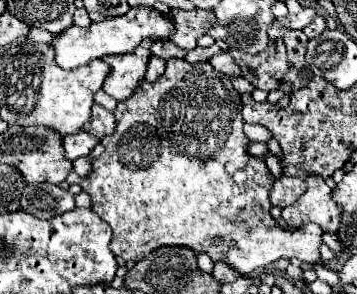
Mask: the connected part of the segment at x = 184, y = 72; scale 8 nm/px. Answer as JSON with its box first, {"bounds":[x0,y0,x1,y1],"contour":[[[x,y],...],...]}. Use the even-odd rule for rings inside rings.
{"bounds":[68,59,322,275],"contour":[[[168,59],[166,63],[166,71],[162,73],[162,77],[158,77],[154,83],[142,79],[142,85],[138,85],[138,89],[132,93],[132,97],[128,97],[126,101],[120,101],[114,109],[114,117],[116,117],[116,131],[112,135],[102,137],[102,145],[104,145],[104,153],[98,159],[92,159],[92,173],[88,177],[78,177],[74,181],[68,183],[78,183],[82,187],[82,191],[86,191],[92,199],[92,211],[98,213],[104,221],[108,221],[108,225],[112,227],[112,251],[116,257],[122,257],[124,261],[140,261],[144,257],[148,257],[152,251],[160,249],[160,247],[186,247],[192,249],[194,253],[208,253],[210,259],[214,263],[222,261],[230,267],[234,267],[240,275],[248,275],[264,265],[270,265],[282,257],[288,259],[298,259],[304,263],[320,263],[320,245],[322,245],[322,231],[320,227],[316,227],[314,223],[306,223],[302,229],[282,229],[276,225],[276,221],[270,217],[270,207],[272,203],[268,201],[268,193],[270,193],[270,181],[274,179],[272,173],[268,171],[266,163],[262,157],[250,157],[248,153],[248,137],[242,131],[242,105],[240,105],[240,93],[232,87],[230,79],[216,71],[208,61],[204,63],[186,63],[184,59]]]}

